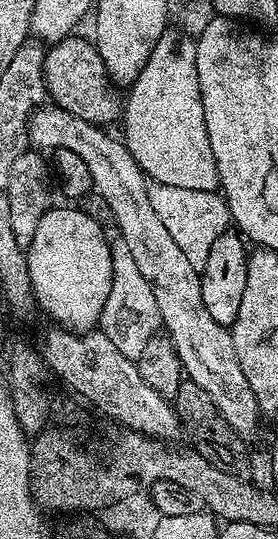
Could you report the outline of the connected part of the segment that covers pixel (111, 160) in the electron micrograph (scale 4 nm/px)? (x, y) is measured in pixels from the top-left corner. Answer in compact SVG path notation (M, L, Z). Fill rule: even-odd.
M51 102L41 104L28 119L28 142L33 149L70 150L86 162L92 191L106 198L110 210L114 210L115 231L120 231L119 239L126 242L135 265L141 271L141 278L150 284L157 303L159 323L172 340L185 377L202 386L202 390L214 398L214 406L218 406L222 418L226 418L238 435L251 438L262 423L262 417L258 398L254 398L254 390L250 390L250 382L246 382L246 374L242 374L238 354L234 354L234 338L229 325L214 322L206 311L199 271L190 258L182 254L170 230L166 230L162 218L158 218L154 211L148 193L148 177L138 162L134 162L134 154L130 154L123 139L116 137L115 140L108 132L111 131L86 122L86 118L78 118L78 114L70 114L70 110L62 110L62 106Z

